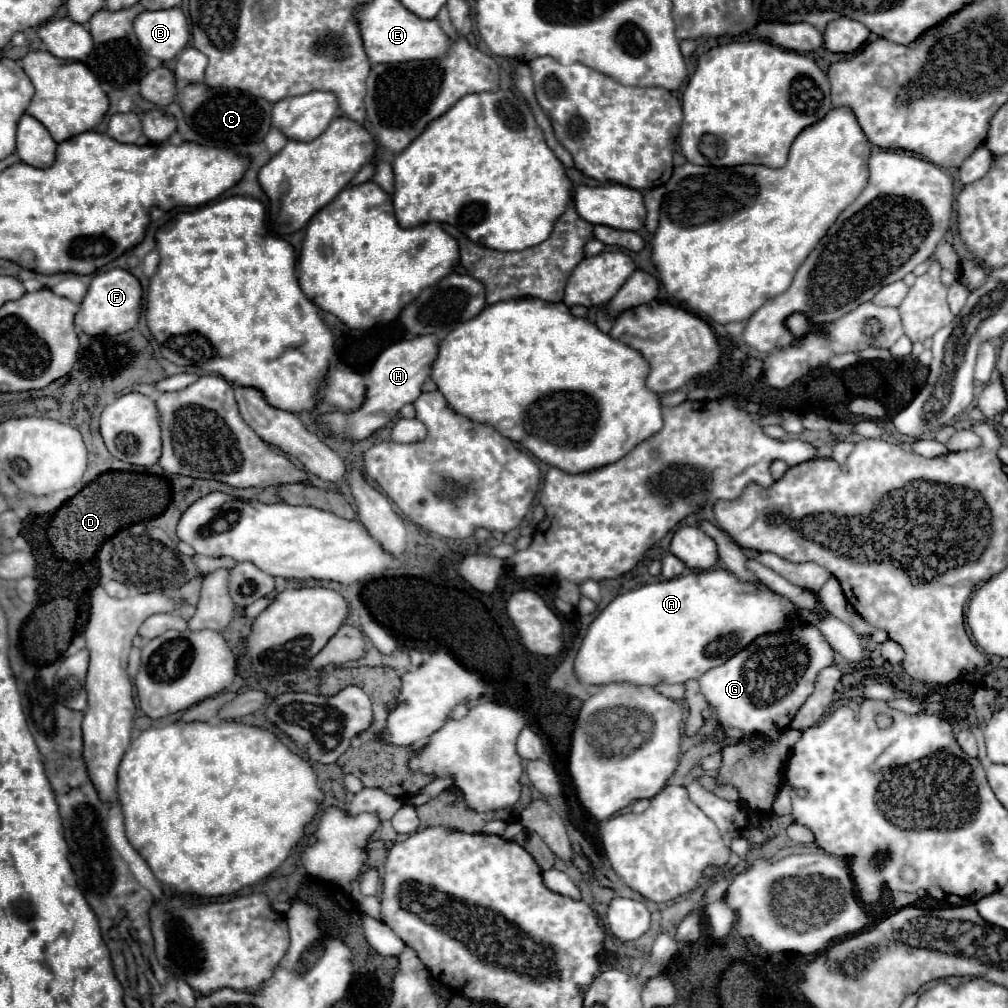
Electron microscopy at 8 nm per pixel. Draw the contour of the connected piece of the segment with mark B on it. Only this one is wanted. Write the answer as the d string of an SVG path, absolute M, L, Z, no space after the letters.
M181 8L143 12L133 24L141 50L163 62L175 58L189 42L189 26Z

